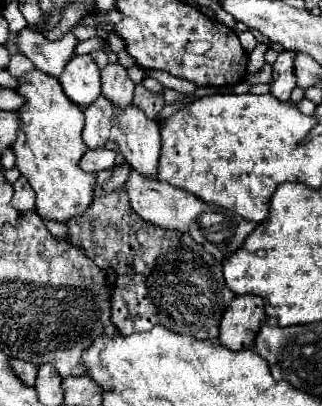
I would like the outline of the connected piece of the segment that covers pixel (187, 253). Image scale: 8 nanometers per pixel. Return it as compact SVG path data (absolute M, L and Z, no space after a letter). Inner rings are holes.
M130 165L96 173L92 203L84 213L66 221L68 227L66 241L72 241L76 247L82 247L84 253L100 269L112 269L116 273L116 281L112 287L112 323L120 333L132 335L132 333L150 331L154 325L162 325L180 335L192 335L198 339L216 339L218 321L222 319L226 305L234 299L234 293L224 283L222 263L214 261L214 257L202 245L198 245L188 233L162 229L138 217L130 209L124 191L124 181L128 173L130 173Z

